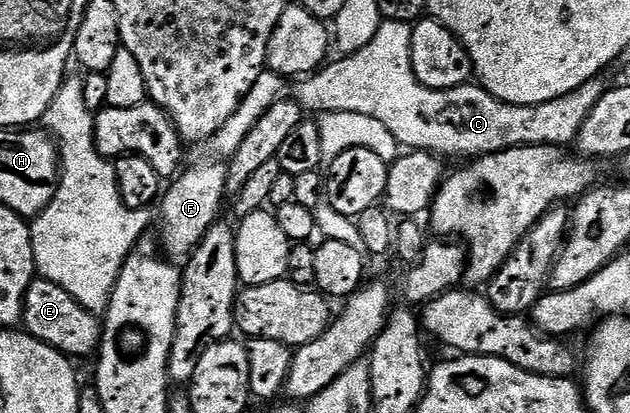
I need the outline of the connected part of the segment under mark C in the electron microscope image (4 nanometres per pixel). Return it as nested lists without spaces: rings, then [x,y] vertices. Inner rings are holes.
[[[383,21],[377,28],[377,36],[373,36],[373,40],[369,40],[369,44],[365,44],[360,50],[353,50],[344,53],[344,58],[339,58],[328,61],[326,65],[315,71],[306,79],[307,82],[299,90],[297,95],[297,101],[304,111],[322,112],[324,114],[329,113],[341,113],[348,116],[354,116],[357,113],[366,115],[368,118],[372,117],[377,121],[385,124],[386,128],[389,128],[393,136],[399,142],[400,147],[406,148],[408,151],[412,150],[426,150],[427,153],[436,156],[444,156],[443,154],[471,154],[467,156],[482,156],[484,154],[496,154],[498,150],[511,150],[514,146],[561,146],[564,148],[570,147],[578,139],[581,128],[585,124],[585,120],[589,116],[589,112],[593,112],[593,108],[597,104],[597,100],[601,100],[603,91],[605,89],[604,79],[602,77],[590,78],[585,84],[581,84],[581,88],[577,88],[573,92],[569,92],[565,96],[561,96],[557,100],[549,100],[545,104],[537,104],[536,106],[514,106],[508,102],[502,102],[493,97],[488,90],[483,89],[478,84],[468,84],[466,86],[458,86],[452,90],[430,90],[425,88],[425,84],[421,84],[417,80],[417,76],[413,72],[413,64],[411,63],[411,45],[413,44],[413,36],[411,35],[412,23],[409,22],[389,22]]]

